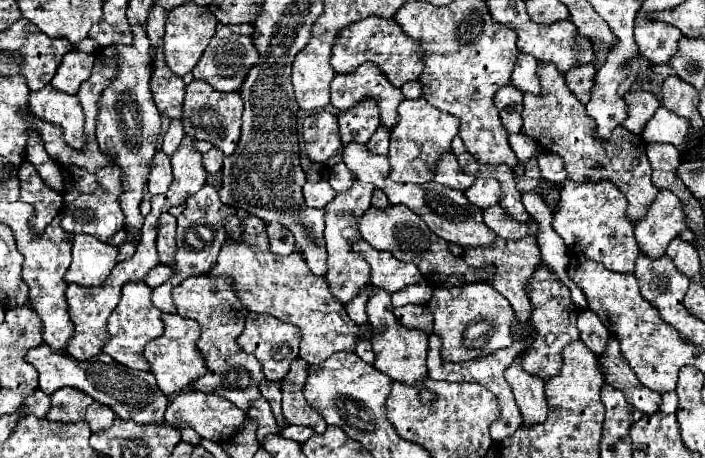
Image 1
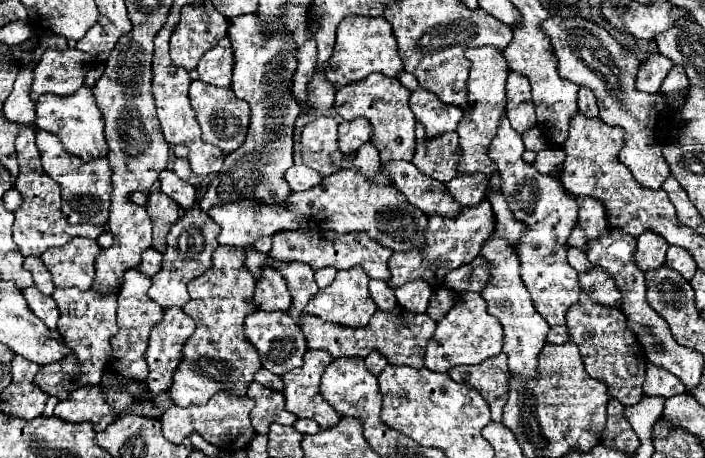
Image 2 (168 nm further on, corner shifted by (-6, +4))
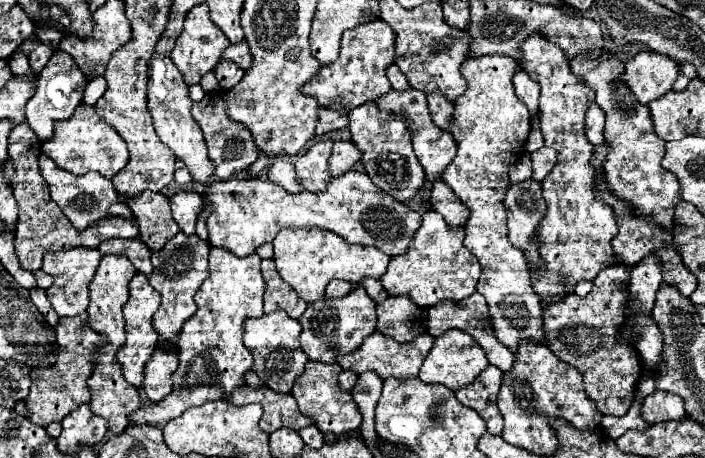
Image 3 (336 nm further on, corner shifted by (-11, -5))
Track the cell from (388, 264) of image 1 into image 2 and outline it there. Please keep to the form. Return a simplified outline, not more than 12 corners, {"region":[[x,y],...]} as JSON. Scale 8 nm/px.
{"region":[[280,231],[270,255],[324,267],[364,267],[388,281],[394,251],[366,233]]}

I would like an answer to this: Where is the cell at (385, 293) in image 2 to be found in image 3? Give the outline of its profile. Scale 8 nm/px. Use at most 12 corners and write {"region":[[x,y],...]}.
{"region":[[363,278],[365,292],[373,302],[385,300],[389,294],[375,278]]}

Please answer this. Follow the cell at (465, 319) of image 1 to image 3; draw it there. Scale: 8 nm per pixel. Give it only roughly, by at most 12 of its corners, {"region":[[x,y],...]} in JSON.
{"region":[[465,332],[435,338],[419,370],[427,384],[459,390],[489,364]]}

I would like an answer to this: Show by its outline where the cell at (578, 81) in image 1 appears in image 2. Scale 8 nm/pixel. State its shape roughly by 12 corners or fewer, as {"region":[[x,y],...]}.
{"region":[[580,87],[578,109],[598,117],[596,95],[590,87]]}

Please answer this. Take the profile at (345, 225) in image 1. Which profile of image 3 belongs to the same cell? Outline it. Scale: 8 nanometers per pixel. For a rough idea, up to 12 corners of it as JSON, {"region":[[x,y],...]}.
{"region":[[355,286],[299,318],[309,360],[335,364],[375,332],[375,302]]}

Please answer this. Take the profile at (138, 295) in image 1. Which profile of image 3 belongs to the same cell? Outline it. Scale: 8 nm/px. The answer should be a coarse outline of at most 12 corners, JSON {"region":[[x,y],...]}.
{"region":[[145,274],[129,282],[123,306],[127,342],[117,352],[123,376],[143,386],[159,334],[151,326],[161,296]]}

